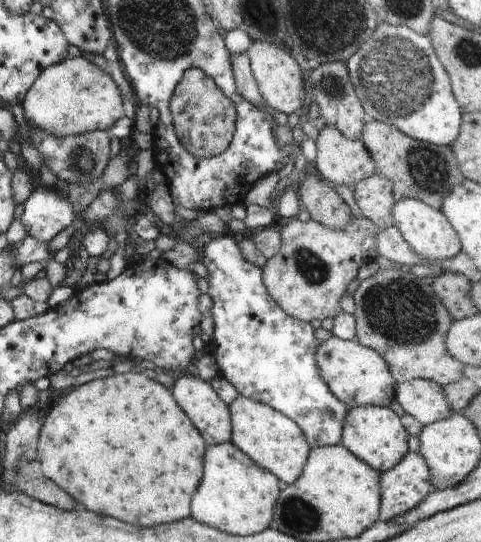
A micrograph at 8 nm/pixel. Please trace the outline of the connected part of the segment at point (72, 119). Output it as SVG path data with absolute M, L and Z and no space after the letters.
M69 56L66 61L45 70L22 104L31 126L58 137L107 131L115 122L113 118L124 116L121 92L115 82L99 66L82 56Z

